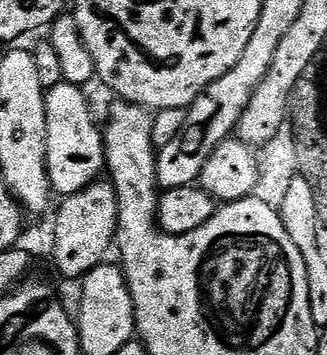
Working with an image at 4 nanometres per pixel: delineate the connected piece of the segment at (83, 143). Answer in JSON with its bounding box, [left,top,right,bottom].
[46,83,106,198]

